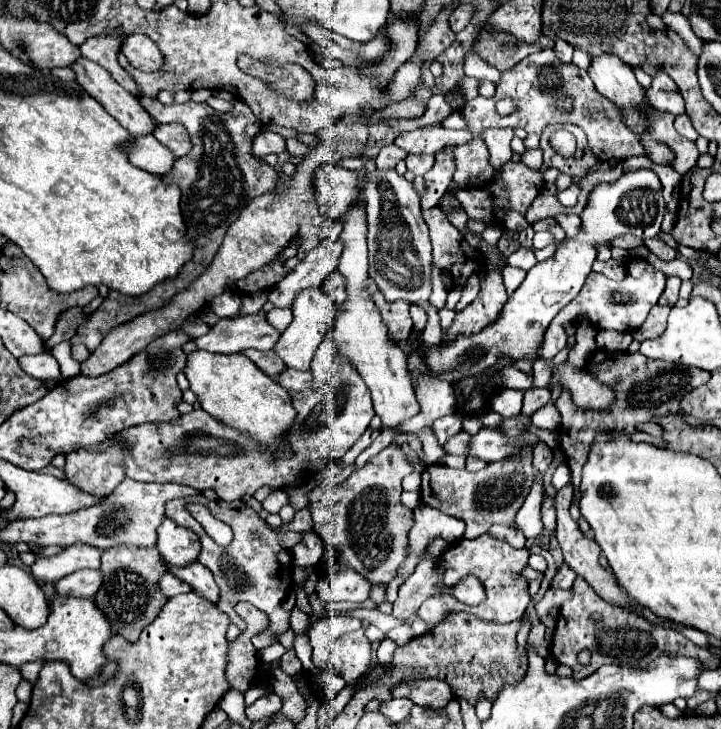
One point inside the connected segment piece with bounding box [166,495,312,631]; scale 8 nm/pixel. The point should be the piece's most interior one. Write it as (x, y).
(254, 567)

